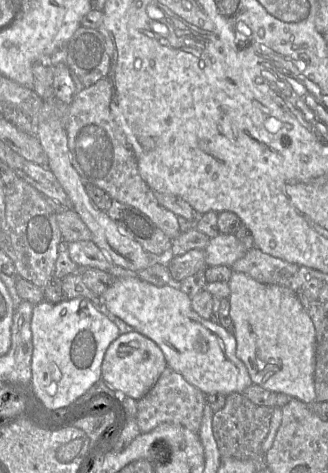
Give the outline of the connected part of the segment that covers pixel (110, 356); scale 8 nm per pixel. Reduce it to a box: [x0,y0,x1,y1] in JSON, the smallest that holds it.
[101,331,167,401]

